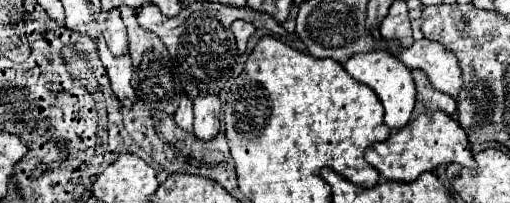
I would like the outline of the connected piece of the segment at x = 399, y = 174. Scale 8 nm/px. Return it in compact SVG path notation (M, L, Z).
M441 111L421 115L415 121L409 121L405 127L393 131L389 139L369 145L365 149L365 161L371 163L383 179L405 183L415 181L425 171L433 171L437 165L461 163L463 167L475 167L463 127L451 115Z

